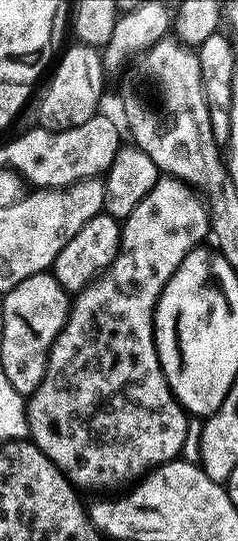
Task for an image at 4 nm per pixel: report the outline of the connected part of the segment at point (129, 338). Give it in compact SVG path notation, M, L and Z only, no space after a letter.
M162 175L154 183L150 195L130 211L130 215L123 218L120 226L120 250L118 255L108 264L108 268L71 298L68 318L62 327L62 331L56 337L56 342L52 344L52 350L48 352L48 366L44 372L44 378L38 383L36 390L27 398L26 412L28 414L28 437L32 444L38 446L45 455L54 462L58 468L64 472L64 476L72 482L77 490L84 489L112 489L115 485L124 485L127 481L136 483L145 475L165 465L168 461L175 461L181 456L184 444L188 441L188 420L189 414L180 405L179 399L172 393L172 388L168 385L166 375L160 366L160 356L156 350L156 331L154 328L154 318L156 316L156 305L160 301L160 292L164 289L164 284L171 279L174 271L186 259L186 255L191 249L197 248L200 241L210 233L210 214L202 200L201 194L197 193L191 185L185 181L178 180L177 177Z

